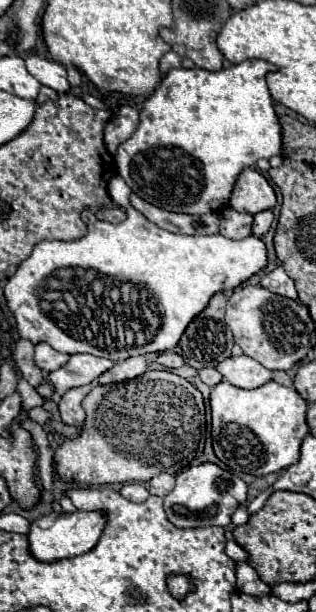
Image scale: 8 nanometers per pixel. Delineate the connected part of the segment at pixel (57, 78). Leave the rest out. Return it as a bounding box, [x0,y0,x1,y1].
[26,55,70,93]

